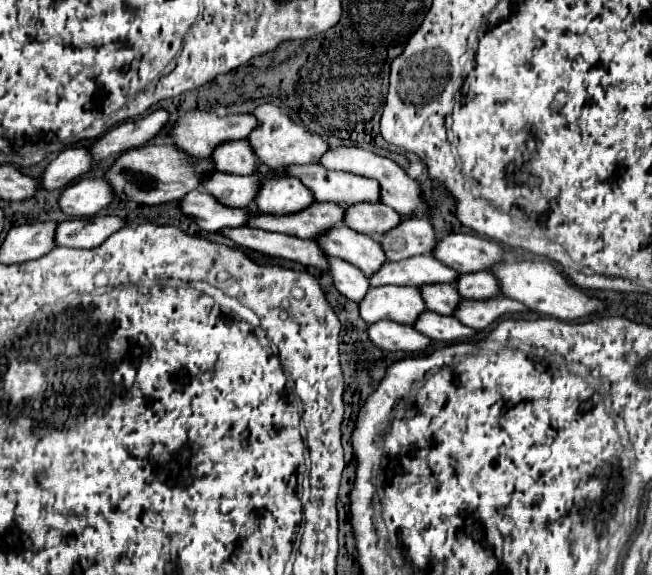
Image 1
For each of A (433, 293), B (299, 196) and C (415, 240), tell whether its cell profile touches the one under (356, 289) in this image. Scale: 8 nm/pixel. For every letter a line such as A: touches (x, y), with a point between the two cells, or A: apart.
A: apart
B: apart
C: apart

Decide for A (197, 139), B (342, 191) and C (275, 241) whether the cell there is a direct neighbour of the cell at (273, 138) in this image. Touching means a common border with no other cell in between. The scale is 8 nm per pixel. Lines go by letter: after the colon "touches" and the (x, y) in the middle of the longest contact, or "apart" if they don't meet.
A: touches (256, 126)
B: touches (302, 164)
C: apart

